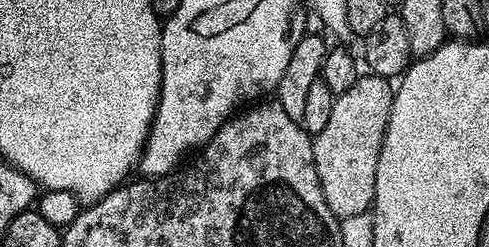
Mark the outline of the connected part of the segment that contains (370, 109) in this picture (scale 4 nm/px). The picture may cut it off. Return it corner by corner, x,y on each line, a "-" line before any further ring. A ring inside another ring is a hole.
359,76
348,91
337,94
324,131
313,134
314,162
328,207
344,218
367,212
374,203
376,169
394,103
395,86
387,78

